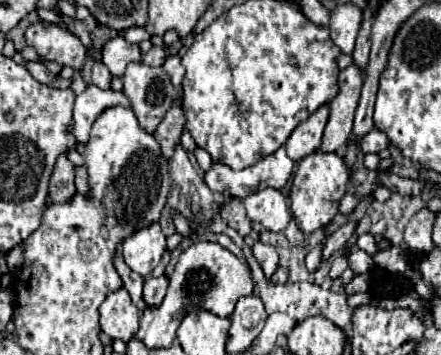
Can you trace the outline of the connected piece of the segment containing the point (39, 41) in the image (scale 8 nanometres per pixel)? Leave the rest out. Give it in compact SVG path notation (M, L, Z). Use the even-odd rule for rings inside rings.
M32 23L28 27L28 31L36 29L36 35L32 31L32 37L26 39L26 43L30 47L34 47L44 61L54 61L62 67L72 67L76 73L80 73L84 69L88 51L78 35L74 35L68 29L62 29L58 25L56 27L40 27L40 31L34 25L36 23Z

